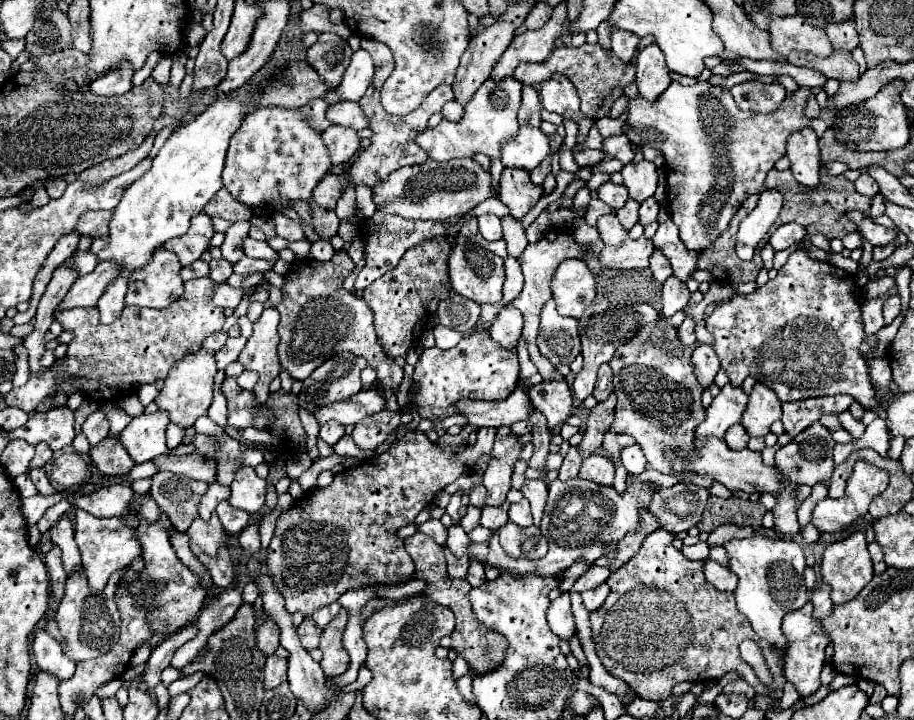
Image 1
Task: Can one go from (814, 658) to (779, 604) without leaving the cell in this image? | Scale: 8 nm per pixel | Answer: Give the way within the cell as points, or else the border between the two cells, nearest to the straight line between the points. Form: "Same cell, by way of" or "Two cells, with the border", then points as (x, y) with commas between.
Two cells, with the border (782, 666), (785, 665), (785, 653), (788, 647), (788, 639), (782, 630), (782, 620), (786, 614), (799, 610), (809, 601)

